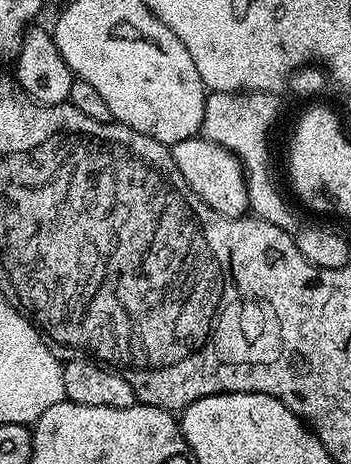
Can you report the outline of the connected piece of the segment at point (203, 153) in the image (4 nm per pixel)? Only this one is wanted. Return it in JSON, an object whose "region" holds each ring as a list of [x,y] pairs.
{"region":[[[191,136],[186,142],[173,144],[171,149],[174,166],[178,166],[190,190],[194,190],[194,194],[198,194],[198,198],[202,198],[206,206],[223,216],[237,217],[249,211],[248,177],[244,175],[244,168],[236,153],[200,136]]]}

